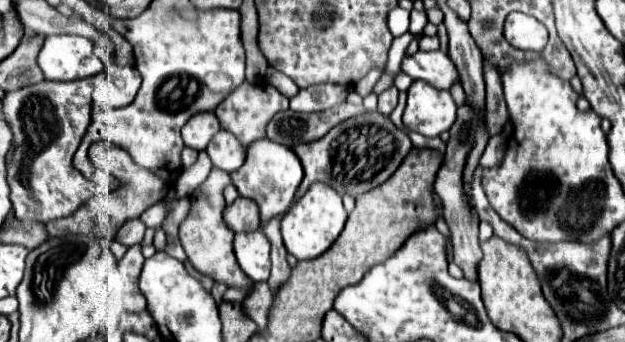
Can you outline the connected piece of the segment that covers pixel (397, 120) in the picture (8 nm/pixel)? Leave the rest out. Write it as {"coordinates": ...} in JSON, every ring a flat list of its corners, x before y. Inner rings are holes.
{"coordinates":[[400,92,397,107,395,107,395,109,393,109,393,113,389,115,389,117,391,117,391,121,393,121,395,125,399,125,399,127,403,127,403,123,401,123,401,113,403,113,405,109,406,100,407,92]]}

